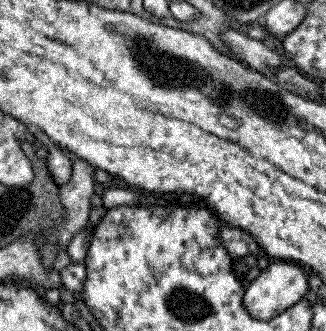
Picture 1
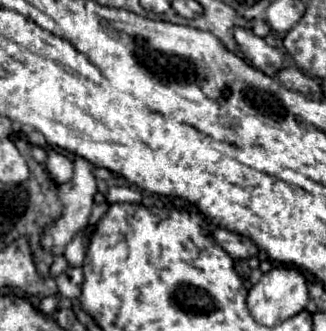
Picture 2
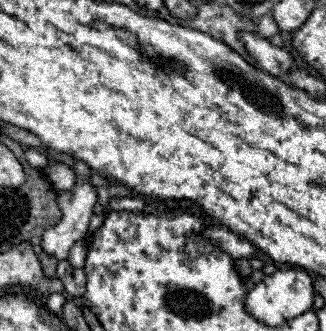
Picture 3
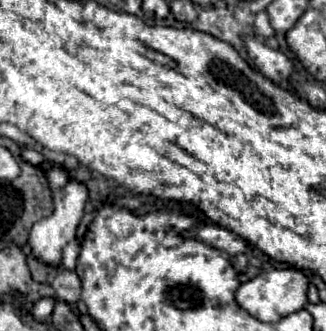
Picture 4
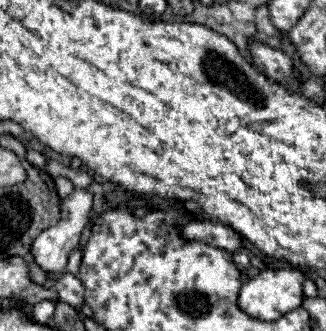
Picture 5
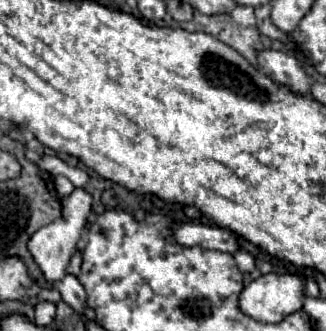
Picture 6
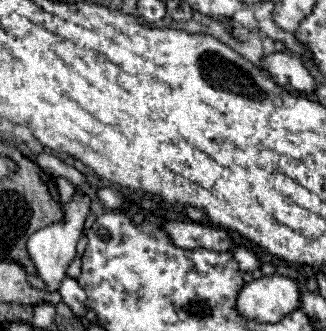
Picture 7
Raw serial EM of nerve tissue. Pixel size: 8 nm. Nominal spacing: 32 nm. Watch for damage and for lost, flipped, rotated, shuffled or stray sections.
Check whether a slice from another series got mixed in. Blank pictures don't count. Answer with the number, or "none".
none

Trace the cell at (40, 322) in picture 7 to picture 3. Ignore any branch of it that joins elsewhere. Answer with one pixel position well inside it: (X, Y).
(55, 303)

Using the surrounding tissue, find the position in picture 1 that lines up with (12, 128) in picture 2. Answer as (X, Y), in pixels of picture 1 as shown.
(17, 127)

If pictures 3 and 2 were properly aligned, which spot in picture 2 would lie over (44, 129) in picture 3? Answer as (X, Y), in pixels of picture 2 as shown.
(47, 127)

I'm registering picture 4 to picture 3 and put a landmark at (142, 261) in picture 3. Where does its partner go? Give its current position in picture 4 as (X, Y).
(139, 258)

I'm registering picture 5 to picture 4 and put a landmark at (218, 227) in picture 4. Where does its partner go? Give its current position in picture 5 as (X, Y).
(218, 223)

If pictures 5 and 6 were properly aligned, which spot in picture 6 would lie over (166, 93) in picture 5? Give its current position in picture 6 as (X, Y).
(165, 94)

